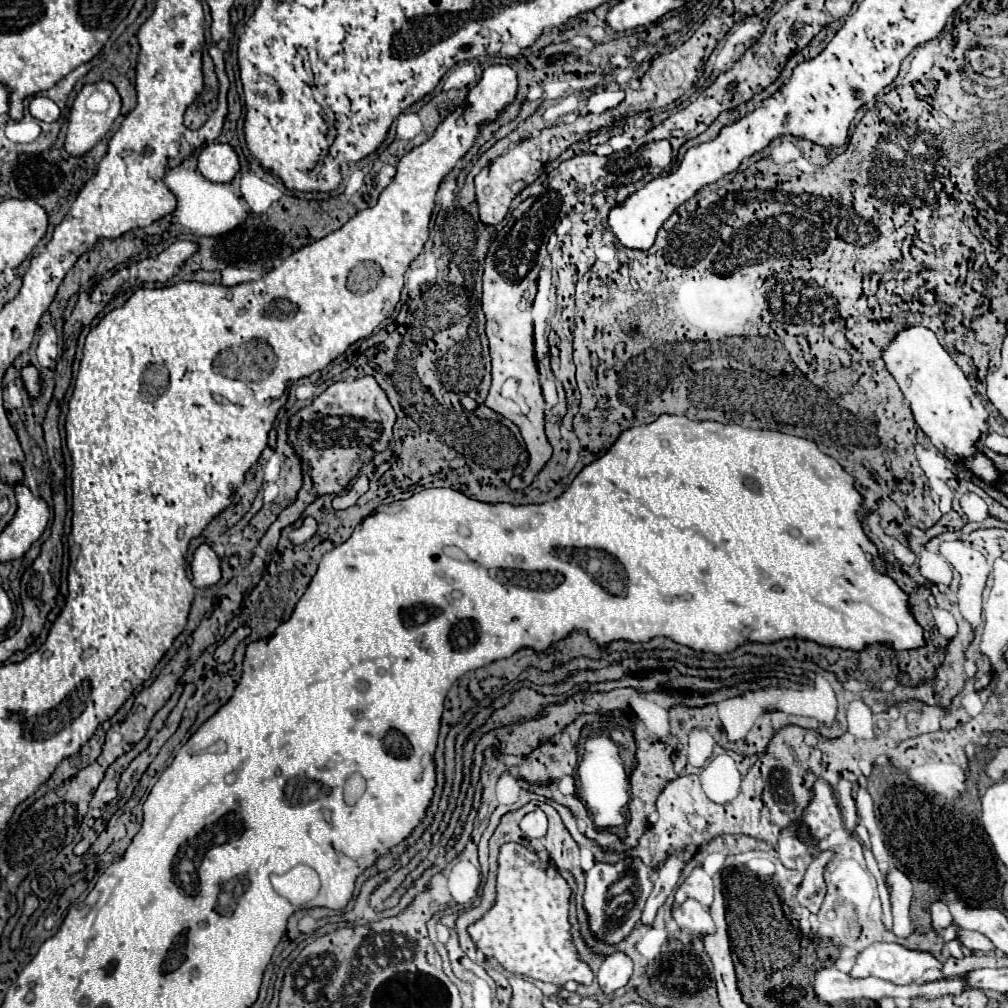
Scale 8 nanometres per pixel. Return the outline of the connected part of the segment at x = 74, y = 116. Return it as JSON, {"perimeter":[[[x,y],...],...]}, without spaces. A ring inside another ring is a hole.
{"perimeter":[[[104,80],[104,82],[96,82],[96,84],[86,84],[78,92],[78,96],[72,104],[72,110],[70,110],[68,134],[66,134],[66,144],[64,144],[68,154],[84,154],[92,146],[96,146],[106,136],[108,128],[112,126],[112,122],[120,114],[120,106],[122,106],[122,100],[120,100],[120,94],[118,94],[118,90],[114,88],[112,82]],[[94,90],[104,92],[110,100],[110,108],[102,114],[90,112],[84,104],[86,98]]]}

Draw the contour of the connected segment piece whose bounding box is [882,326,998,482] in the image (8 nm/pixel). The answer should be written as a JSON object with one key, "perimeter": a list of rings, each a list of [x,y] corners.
{"perimeter":[[[908,326],[904,330],[900,330],[894,340],[882,350],[882,360],[886,364],[886,370],[894,376],[894,380],[898,382],[904,398],[910,402],[912,414],[916,418],[916,424],[922,428],[922,432],[932,440],[932,444],[952,462],[964,462],[966,468],[970,468],[978,478],[986,480],[986,482],[996,482],[998,480],[998,472],[994,468],[994,464],[980,452],[976,452],[974,442],[980,438],[982,434],[982,426],[988,418],[988,410],[984,408],[980,396],[972,390],[970,382],[966,380],[964,372],[956,366],[956,362],[950,358],[950,354],[940,346],[936,334],[930,328],[924,326]]]}

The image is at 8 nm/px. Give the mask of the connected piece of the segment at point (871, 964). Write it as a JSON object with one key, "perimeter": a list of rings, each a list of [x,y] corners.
{"perimeter":[[[878,942],[858,956],[850,974],[854,978],[876,976],[894,984],[908,984],[920,980],[928,968],[940,966],[940,960],[928,950],[906,950],[896,942]]]}

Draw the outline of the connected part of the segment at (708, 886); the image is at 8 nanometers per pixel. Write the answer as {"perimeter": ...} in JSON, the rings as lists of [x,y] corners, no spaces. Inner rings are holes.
{"perimeter":[[[696,866],[676,888],[676,904],[682,904],[684,898],[696,898],[704,906],[712,904],[712,878],[704,872],[702,866]]]}

